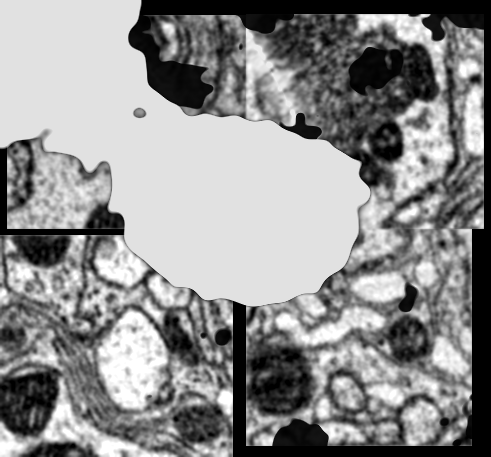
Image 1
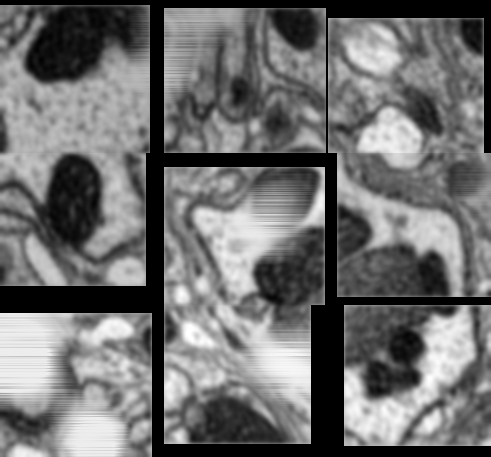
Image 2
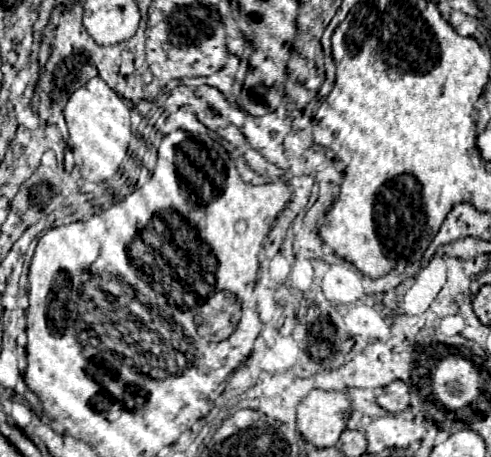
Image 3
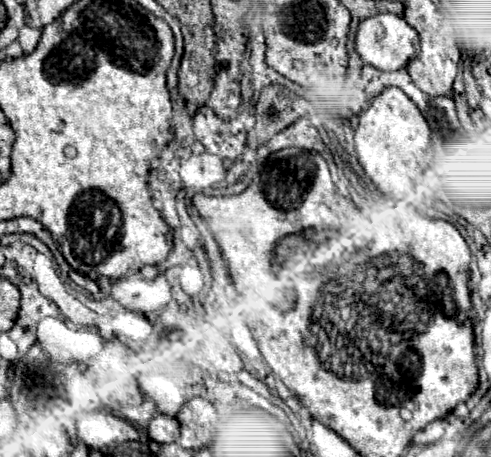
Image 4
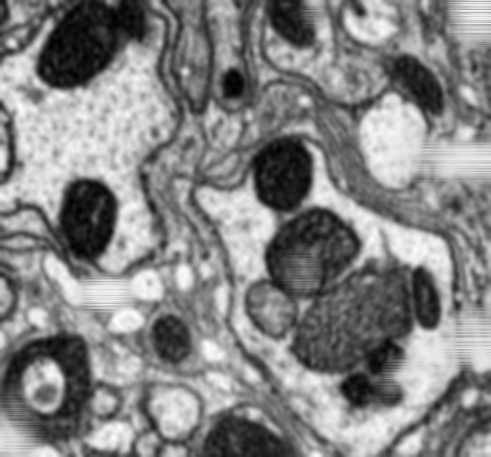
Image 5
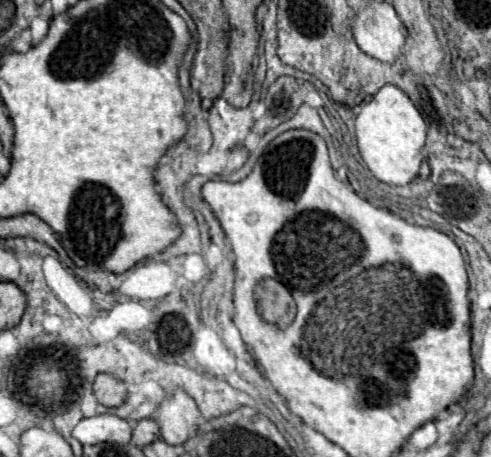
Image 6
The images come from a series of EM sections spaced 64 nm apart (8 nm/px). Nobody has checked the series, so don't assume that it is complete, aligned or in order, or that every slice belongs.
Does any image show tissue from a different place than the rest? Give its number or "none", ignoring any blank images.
none

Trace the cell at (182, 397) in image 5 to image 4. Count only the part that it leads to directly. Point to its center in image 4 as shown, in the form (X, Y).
(199, 422)

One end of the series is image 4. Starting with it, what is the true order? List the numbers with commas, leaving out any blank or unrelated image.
4, 1, 6, 2, 3, 5

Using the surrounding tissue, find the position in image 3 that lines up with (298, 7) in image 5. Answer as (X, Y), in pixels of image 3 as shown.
(184, 13)

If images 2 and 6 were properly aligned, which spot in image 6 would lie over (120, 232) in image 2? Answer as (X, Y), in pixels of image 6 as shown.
(143, 244)

